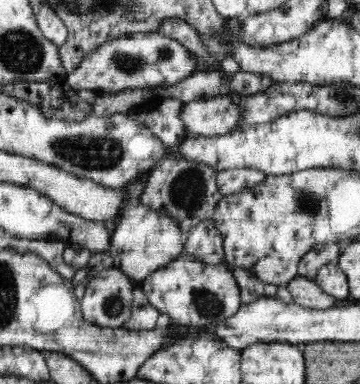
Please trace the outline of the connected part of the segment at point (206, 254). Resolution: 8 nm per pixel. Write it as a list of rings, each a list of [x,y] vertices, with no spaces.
[[[204,220],[190,228],[184,239],[183,250],[199,262],[206,264],[225,262],[223,238],[212,220]]]

